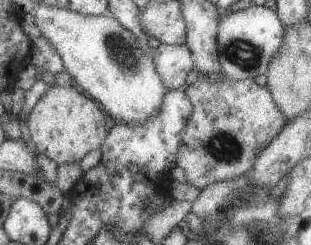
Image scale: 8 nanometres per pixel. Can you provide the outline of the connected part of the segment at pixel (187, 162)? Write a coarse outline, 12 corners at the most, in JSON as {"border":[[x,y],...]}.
{"border":[[198,75],[176,166],[251,172],[287,120],[253,79]]}

